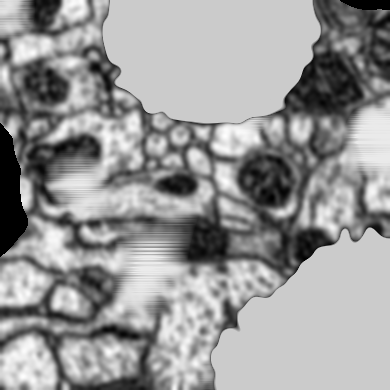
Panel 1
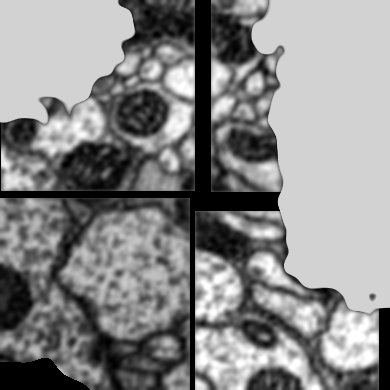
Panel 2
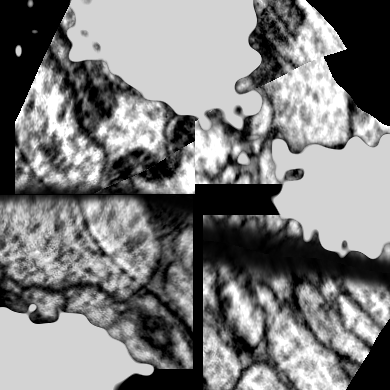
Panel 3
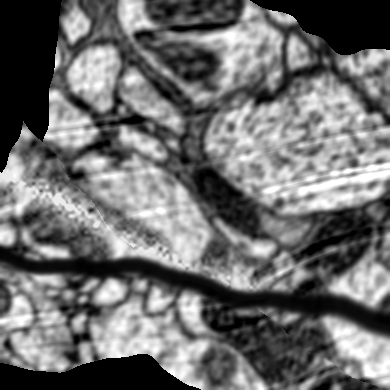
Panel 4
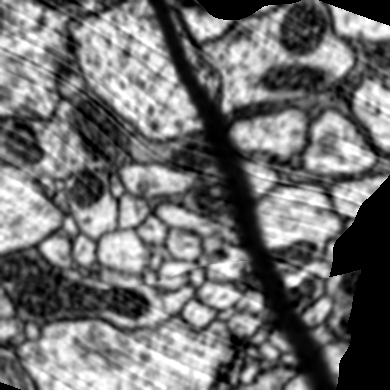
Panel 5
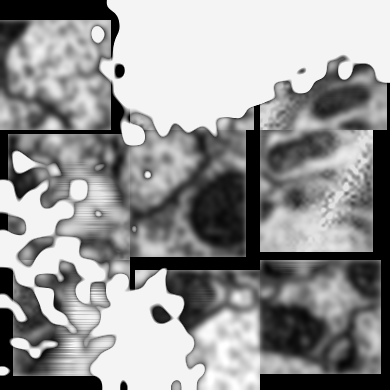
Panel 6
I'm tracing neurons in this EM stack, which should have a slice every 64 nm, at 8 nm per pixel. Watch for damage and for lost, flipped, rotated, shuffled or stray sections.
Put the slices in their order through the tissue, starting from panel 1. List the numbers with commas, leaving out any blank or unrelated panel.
1, 2, 3, 4, 5, 6

